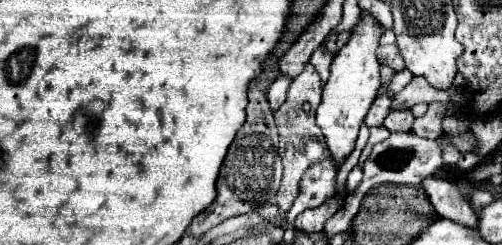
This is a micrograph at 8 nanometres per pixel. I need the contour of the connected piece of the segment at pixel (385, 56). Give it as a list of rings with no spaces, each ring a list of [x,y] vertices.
[[[380,26],[380,40],[378,40],[376,56],[378,56],[378,62],[380,62],[380,64],[390,66],[390,68],[396,70],[396,72],[400,72],[400,70],[406,68],[402,56],[398,54],[394,32],[392,32],[390,28],[386,28],[386,26]]]

